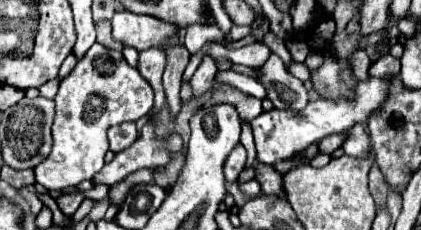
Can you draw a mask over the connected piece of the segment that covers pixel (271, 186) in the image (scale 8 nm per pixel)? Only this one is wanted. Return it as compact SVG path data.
M254 163L254 171L256 171L256 181L262 187L262 193L268 193L268 195L282 193L282 175L272 165Z

